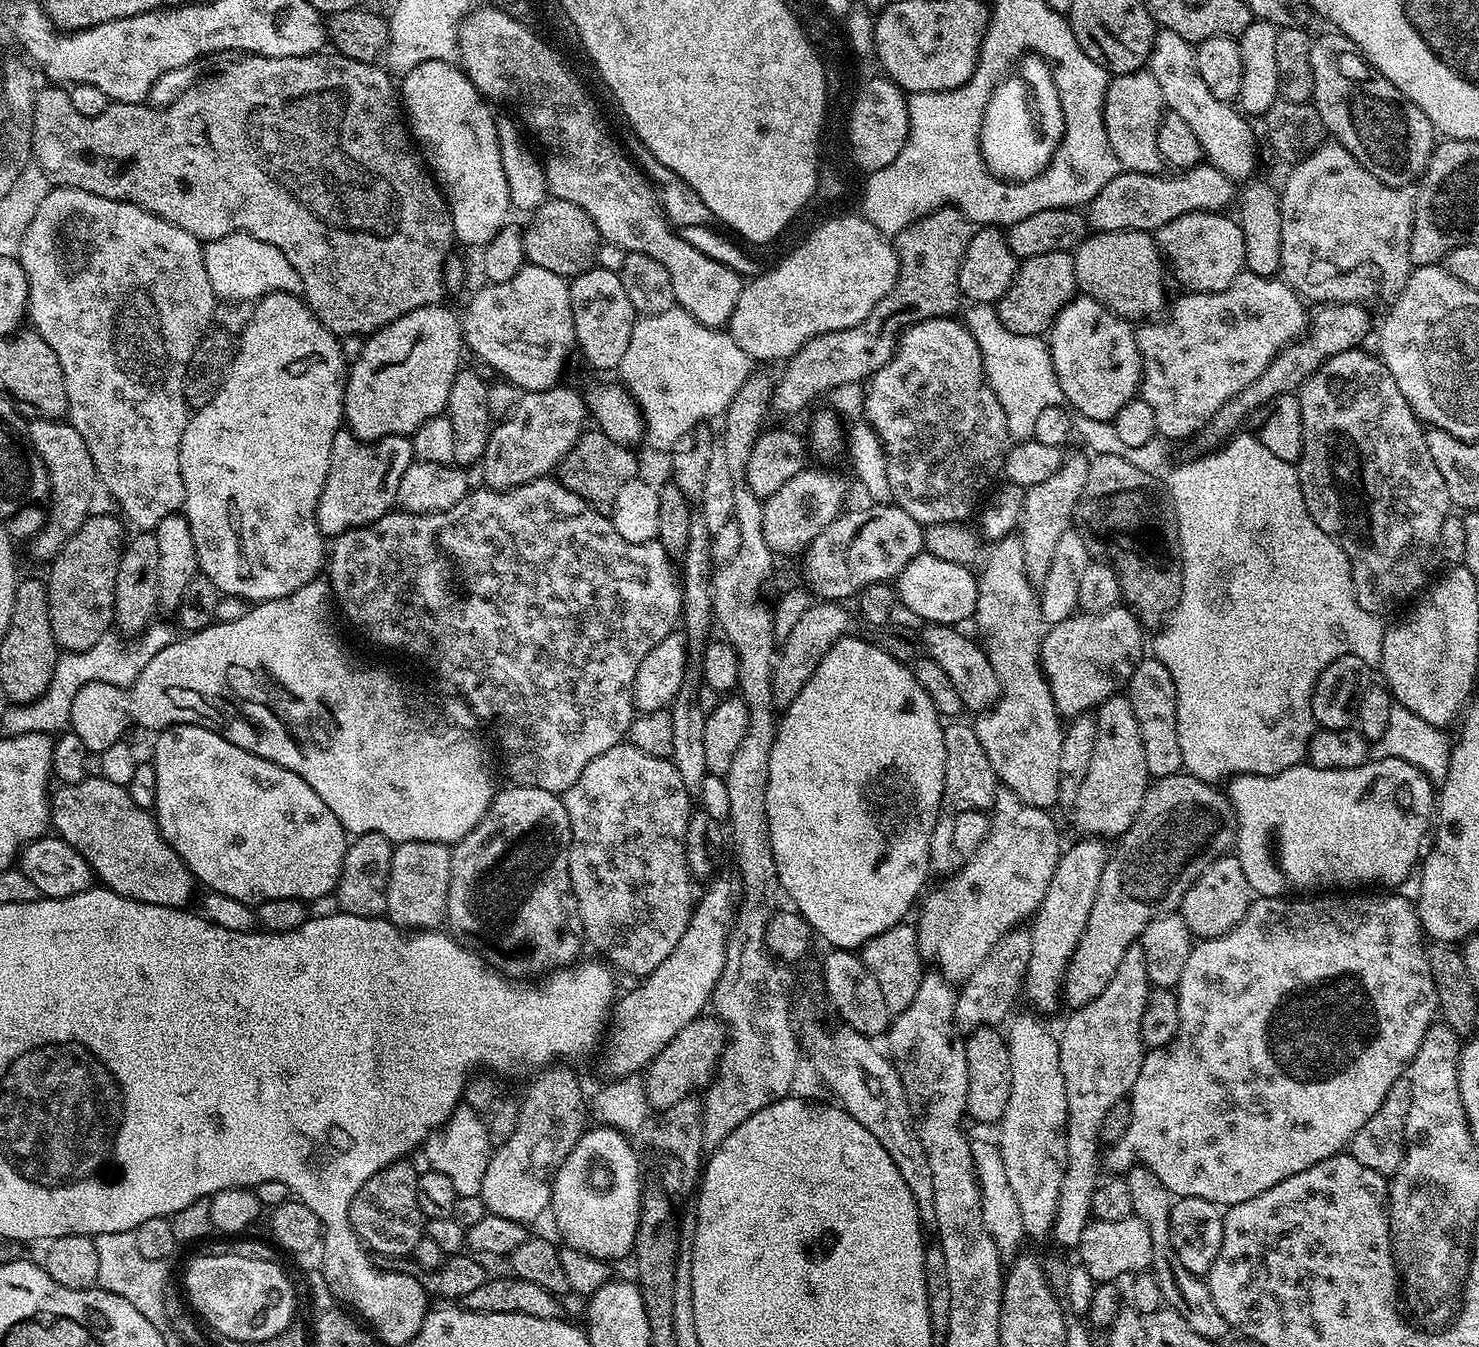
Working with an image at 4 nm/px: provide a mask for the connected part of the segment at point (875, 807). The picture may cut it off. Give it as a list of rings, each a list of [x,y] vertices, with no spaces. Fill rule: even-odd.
[[[849,634],[839,640],[828,651],[826,658],[818,662],[818,670],[802,686],[798,698],[790,707],[783,709],[776,726],[774,750],[770,750],[770,782],[766,786],[766,818],[770,826],[770,846],[774,850],[774,862],[783,895],[792,899],[791,907],[806,918],[813,933],[820,936],[832,948],[859,950],[870,938],[890,930],[890,926],[901,923],[904,916],[921,899],[925,891],[924,883],[930,873],[930,838],[939,818],[946,778],[946,742],[944,724],[934,710],[934,702],[926,698],[926,690],[918,686],[911,667],[899,664],[890,654],[882,654],[867,639],[860,640],[855,634]]]

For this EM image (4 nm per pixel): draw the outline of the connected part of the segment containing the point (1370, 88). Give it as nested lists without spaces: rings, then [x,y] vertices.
[[[1328,30],[1325,36],[1313,39],[1310,66],[1314,66],[1311,103],[1316,105],[1327,135],[1350,150],[1386,186],[1402,188],[1411,185],[1411,180],[1419,181],[1438,140],[1436,129],[1422,109],[1376,71],[1360,55],[1356,44],[1338,31]]]

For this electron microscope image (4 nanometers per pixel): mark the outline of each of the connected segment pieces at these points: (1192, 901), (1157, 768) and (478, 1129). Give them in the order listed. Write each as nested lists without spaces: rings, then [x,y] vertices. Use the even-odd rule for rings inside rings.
[[[1234,854],[1220,856],[1186,890],[1179,906],[1179,914],[1192,931],[1193,937],[1200,940],[1212,940],[1226,934],[1248,913],[1252,906],[1254,893],[1246,874],[1242,874],[1242,862]]]
[[[1155,658],[1141,659],[1140,665],[1128,679],[1126,695],[1134,706],[1134,718],[1138,718],[1138,730],[1142,730],[1142,746],[1146,750],[1146,766],[1149,777],[1172,776],[1184,768],[1182,750],[1178,746],[1178,722],[1176,721],[1176,687],[1170,670]]]
[[[461,1103],[450,1114],[450,1118],[441,1128],[431,1132],[422,1145],[422,1153],[428,1159],[427,1167],[438,1174],[446,1174],[454,1185],[457,1197],[479,1197],[482,1190],[482,1178],[486,1174],[486,1166],[490,1166],[490,1158],[494,1151],[492,1133],[485,1117],[475,1112],[466,1103]]]

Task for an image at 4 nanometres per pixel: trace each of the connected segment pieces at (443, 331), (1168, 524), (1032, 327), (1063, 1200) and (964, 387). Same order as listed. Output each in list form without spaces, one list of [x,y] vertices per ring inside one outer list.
[[[439,303],[410,310],[410,314],[390,322],[363,341],[360,357],[351,361],[346,372],[343,423],[347,431],[369,442],[387,436],[411,437],[424,420],[439,416],[447,409],[450,386],[454,386],[454,378],[462,367],[460,351],[463,353],[466,345],[461,317],[444,307]]]
[[[1144,472],[1144,480],[1148,480],[1148,484],[1140,484],[1140,488],[1120,488],[1120,492],[1104,492],[1104,496],[1092,496],[1092,492],[1088,492],[1088,488],[1082,486],[1074,520],[1077,525],[1081,524],[1079,527],[1093,541],[1096,539],[1104,543],[1109,556],[1107,559],[1115,568],[1116,576],[1120,580],[1123,603],[1132,609],[1145,629],[1156,630],[1176,611],[1182,594],[1180,542],[1176,529],[1176,511],[1167,487],[1151,472]]]
[[[1072,252],[1038,254],[1038,258],[1030,258],[1017,267],[1006,294],[1002,294],[995,310],[1006,330],[1014,334],[1043,337],[1077,292]]]
[[[1137,942],[1126,950],[1106,990],[1102,990],[1094,1002],[1086,1002],[1086,1006],[1075,1009],[1072,1017],[1065,1022],[1064,1029],[1058,1032],[1062,1078],[1066,1082],[1068,1169],[1062,1178],[1062,1194],[1058,1196],[1058,1210],[1050,1236],[1069,1250],[1075,1249],[1082,1238],[1082,1230],[1086,1230],[1092,1220],[1090,1198],[1094,1198],[1098,1183],[1096,1164],[1098,1168],[1102,1160],[1102,1118],[1106,1118],[1114,1102],[1125,1099],[1131,1093],[1142,1070],[1146,1055],[1142,1042],[1142,1014],[1146,1011],[1149,991],[1146,954],[1142,954],[1142,946]]]
[[[943,316],[942,318],[923,320],[910,325],[901,332],[899,340],[896,341],[896,351],[893,352],[890,362],[886,362],[886,366],[882,366],[882,370],[878,370],[867,381],[866,387],[868,387],[868,392],[866,388],[862,396],[862,416],[863,419],[867,420],[869,426],[876,431],[880,444],[884,447],[886,478],[890,478],[890,490],[894,503],[902,510],[906,510],[906,514],[910,514],[910,518],[914,518],[923,525],[933,524],[934,522],[967,521],[969,519],[967,516],[972,511],[972,515],[977,511],[982,497],[989,491],[988,483],[995,476],[999,477],[1001,475],[1004,466],[1004,453],[1010,447],[1006,414],[1002,410],[1002,402],[998,402],[994,390],[988,384],[988,379],[984,373],[982,354],[978,350],[978,342],[974,342],[967,323],[960,321],[959,324],[956,318]]]

